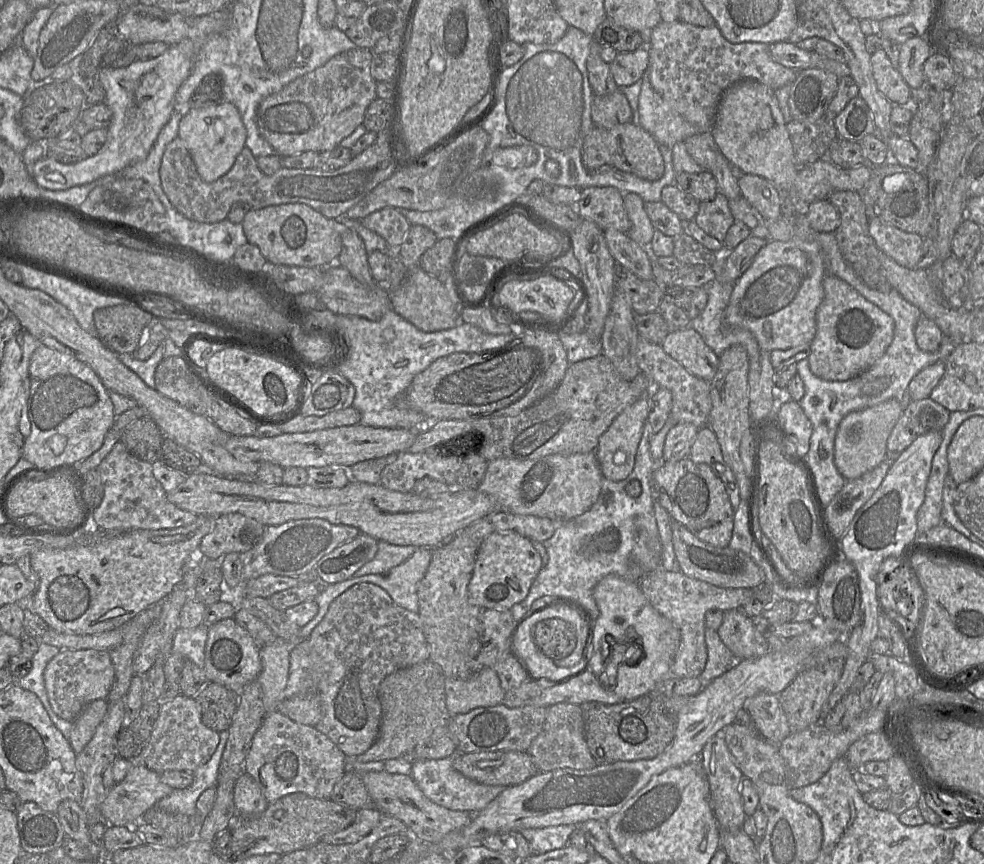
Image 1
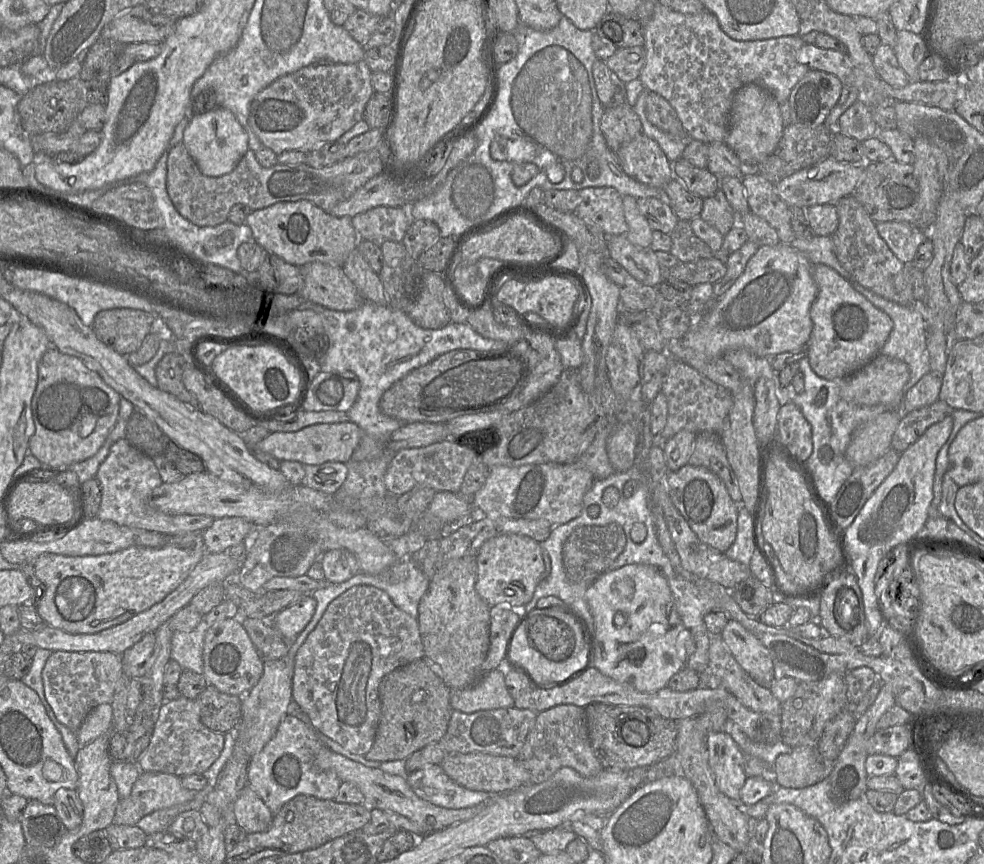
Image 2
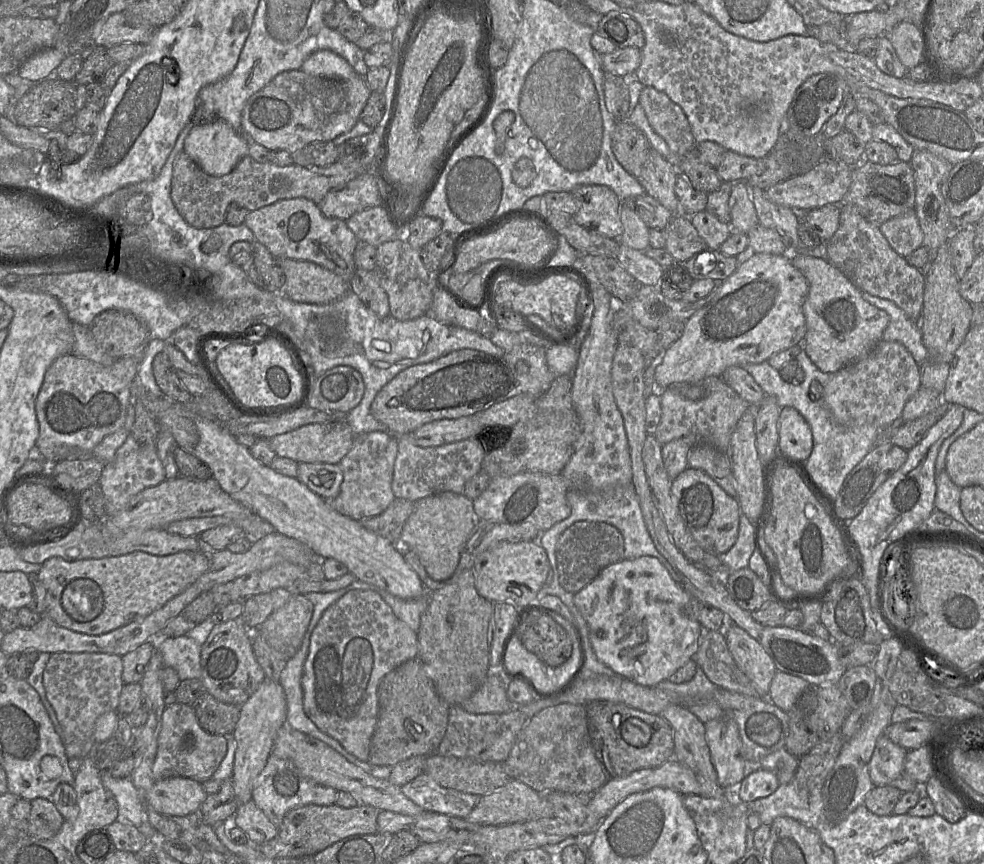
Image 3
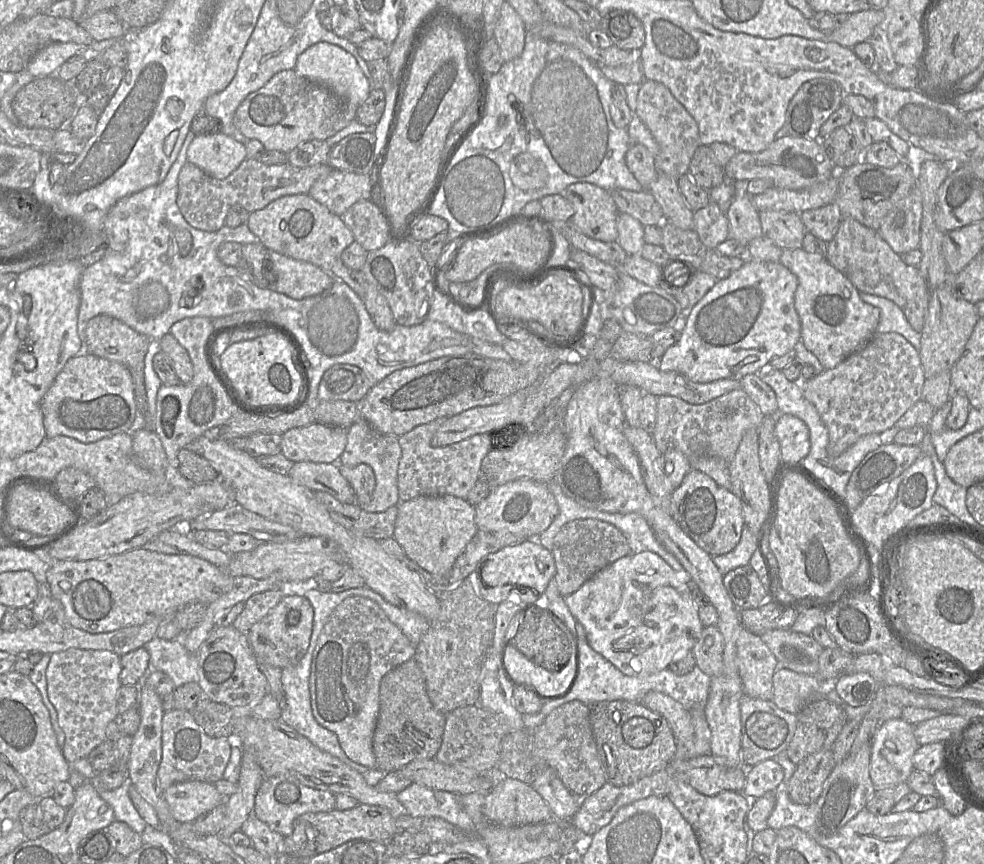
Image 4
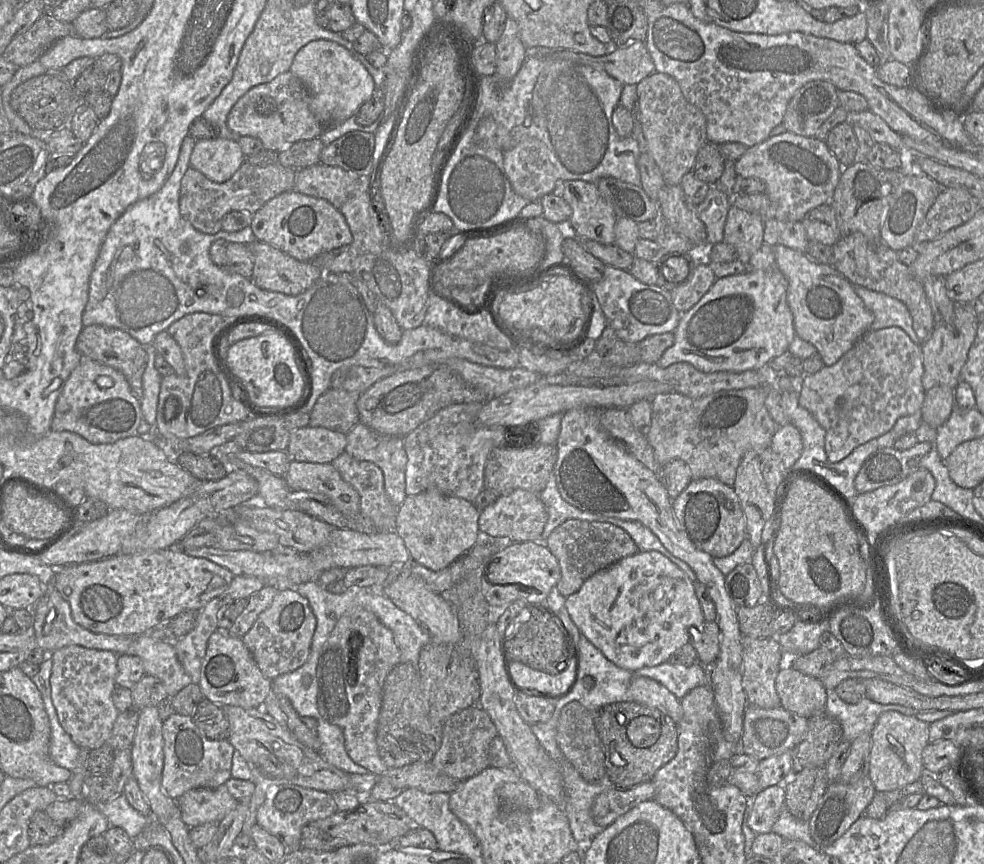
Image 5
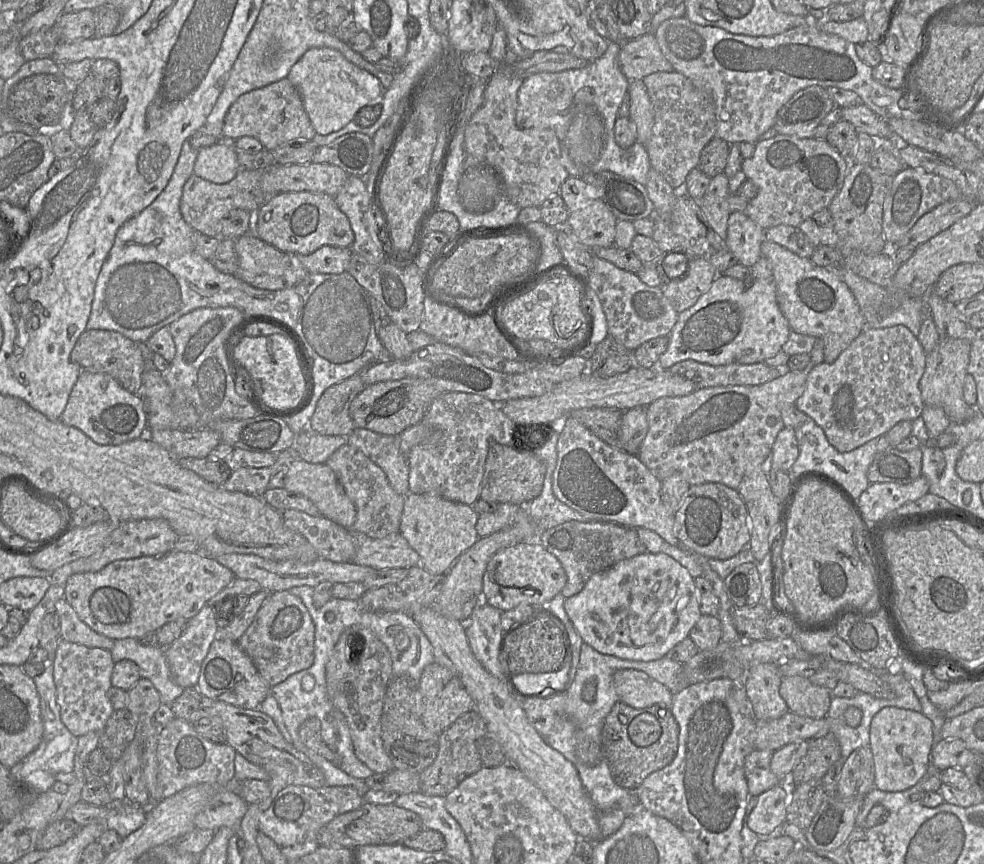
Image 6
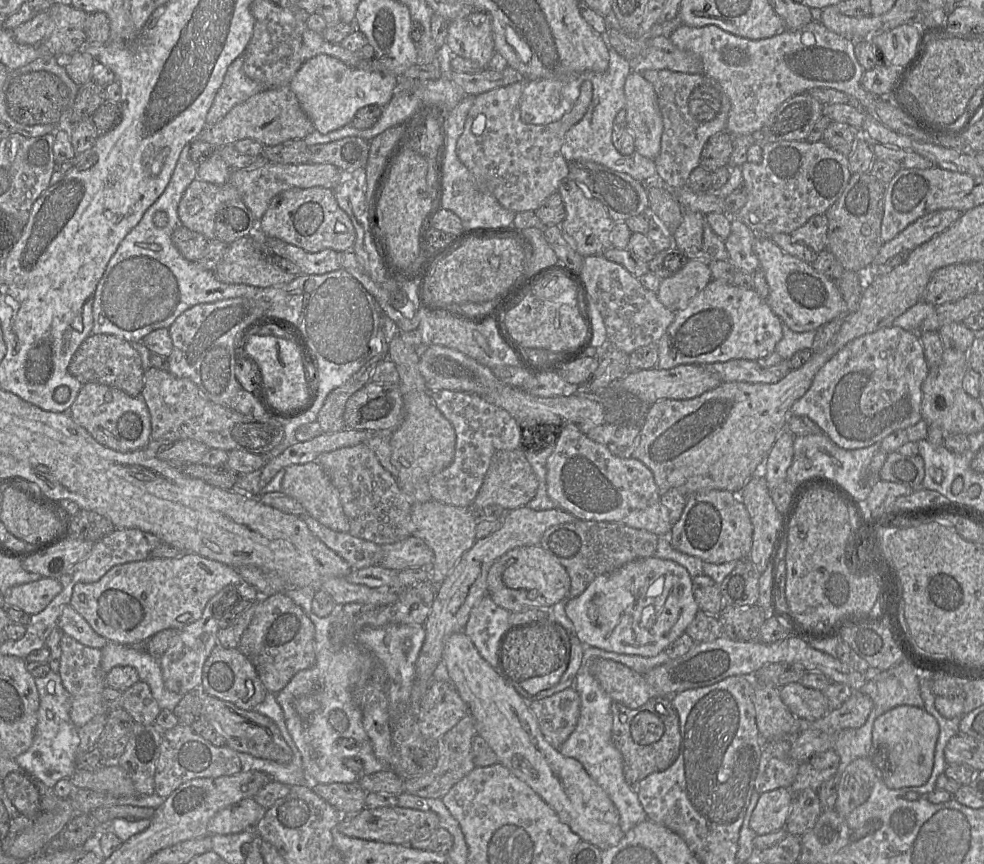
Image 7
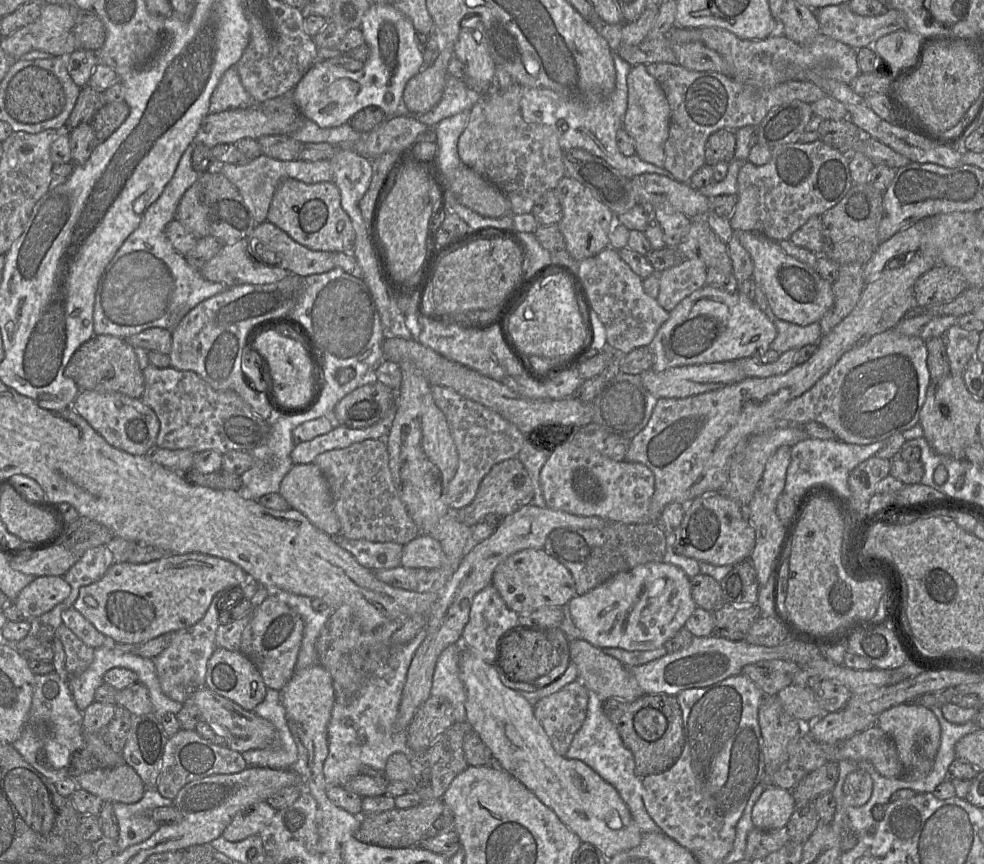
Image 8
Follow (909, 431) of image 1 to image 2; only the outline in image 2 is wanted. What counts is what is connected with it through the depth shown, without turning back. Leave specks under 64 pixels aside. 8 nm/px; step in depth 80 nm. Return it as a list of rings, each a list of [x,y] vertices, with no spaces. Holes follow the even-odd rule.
[[[938,400],[929,406],[906,413],[893,434],[891,448],[898,453],[904,452],[930,426],[942,421],[954,410],[946,402]]]

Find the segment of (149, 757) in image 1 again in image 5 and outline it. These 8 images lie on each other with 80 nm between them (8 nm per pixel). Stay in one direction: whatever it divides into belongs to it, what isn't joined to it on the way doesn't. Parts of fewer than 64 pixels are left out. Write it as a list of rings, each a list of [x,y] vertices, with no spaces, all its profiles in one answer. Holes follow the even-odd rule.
[[[174,713],[163,721],[162,788],[170,798],[177,800],[185,792],[197,788],[216,788],[225,785],[231,777],[234,747],[228,740],[211,740],[195,725],[190,716]]]

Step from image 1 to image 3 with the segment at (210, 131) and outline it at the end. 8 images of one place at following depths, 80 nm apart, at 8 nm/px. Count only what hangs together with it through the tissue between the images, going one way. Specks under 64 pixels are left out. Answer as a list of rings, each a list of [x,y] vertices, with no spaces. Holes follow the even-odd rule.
[[[222,119],[194,125],[184,142],[184,152],[215,177],[230,173],[248,150],[245,138]]]

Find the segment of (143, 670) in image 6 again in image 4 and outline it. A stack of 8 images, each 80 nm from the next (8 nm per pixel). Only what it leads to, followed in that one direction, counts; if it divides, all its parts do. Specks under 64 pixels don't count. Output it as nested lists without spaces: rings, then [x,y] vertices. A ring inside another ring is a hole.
[[[155,637],[144,647],[150,654],[150,669],[167,674],[175,687],[198,682],[198,654],[189,652],[181,639]]]

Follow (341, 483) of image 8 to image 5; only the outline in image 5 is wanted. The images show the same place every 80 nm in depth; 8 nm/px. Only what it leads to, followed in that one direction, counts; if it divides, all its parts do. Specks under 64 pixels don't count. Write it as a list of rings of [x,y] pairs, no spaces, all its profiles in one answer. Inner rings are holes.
[[[345,451],[331,464],[359,494],[360,513],[373,521],[377,531],[394,531],[399,506],[395,506],[385,492],[381,469],[370,461],[357,460]]]

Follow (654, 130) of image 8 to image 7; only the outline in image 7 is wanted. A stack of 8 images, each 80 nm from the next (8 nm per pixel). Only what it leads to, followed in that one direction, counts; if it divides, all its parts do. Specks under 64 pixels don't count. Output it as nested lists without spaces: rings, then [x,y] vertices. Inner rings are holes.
[[[631,71],[625,81],[626,125],[634,136],[635,151],[655,160],[660,153],[663,119],[653,85],[641,72]]]

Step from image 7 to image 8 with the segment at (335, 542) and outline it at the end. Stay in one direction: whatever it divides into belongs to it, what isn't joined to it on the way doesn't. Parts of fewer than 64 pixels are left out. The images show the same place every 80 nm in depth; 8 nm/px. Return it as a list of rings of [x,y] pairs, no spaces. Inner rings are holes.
[[[341,534],[331,536],[344,550],[348,551],[363,567],[376,571],[400,566],[403,545],[394,542],[371,542],[355,540]]]

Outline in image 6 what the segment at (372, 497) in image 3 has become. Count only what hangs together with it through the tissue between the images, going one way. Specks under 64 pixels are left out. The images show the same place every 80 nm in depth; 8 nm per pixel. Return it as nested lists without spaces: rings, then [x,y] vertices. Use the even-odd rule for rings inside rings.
[[[355,427],[346,437],[346,443],[358,448],[378,465],[398,494],[410,493],[408,457],[400,450],[399,435],[384,435]]]

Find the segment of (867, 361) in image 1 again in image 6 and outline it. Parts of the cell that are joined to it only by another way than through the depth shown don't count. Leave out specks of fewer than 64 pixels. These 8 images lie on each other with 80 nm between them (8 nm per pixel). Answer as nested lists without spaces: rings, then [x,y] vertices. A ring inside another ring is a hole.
[[[764,240],[761,254],[770,260],[776,283],[777,302],[792,331],[824,342],[824,361],[833,363],[866,328],[862,311],[836,270],[817,266],[784,246]]]

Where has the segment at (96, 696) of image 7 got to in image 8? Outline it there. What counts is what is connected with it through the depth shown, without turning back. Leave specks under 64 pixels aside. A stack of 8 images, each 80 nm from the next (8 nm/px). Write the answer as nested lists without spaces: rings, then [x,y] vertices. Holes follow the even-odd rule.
[[[63,623],[57,628],[56,635],[65,650],[65,668],[71,676],[83,673],[94,659],[94,648],[86,645]]]

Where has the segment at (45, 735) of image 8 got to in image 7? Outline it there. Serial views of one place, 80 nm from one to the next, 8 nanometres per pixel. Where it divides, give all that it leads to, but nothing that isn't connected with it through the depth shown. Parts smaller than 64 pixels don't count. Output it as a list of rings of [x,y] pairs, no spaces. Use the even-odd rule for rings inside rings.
[[[51,670],[45,677],[35,678],[40,705],[34,740],[30,748],[18,755],[16,763],[43,782],[53,788],[61,779],[69,779],[76,771],[76,758],[80,738],[78,728],[70,718],[71,698],[62,684],[59,673]]]

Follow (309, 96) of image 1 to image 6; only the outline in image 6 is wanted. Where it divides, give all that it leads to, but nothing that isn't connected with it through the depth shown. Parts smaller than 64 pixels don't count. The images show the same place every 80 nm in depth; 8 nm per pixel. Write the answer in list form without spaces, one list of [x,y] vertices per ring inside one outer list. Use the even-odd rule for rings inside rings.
[[[286,77],[241,95],[226,114],[222,135],[226,141],[235,141],[244,136],[254,137],[266,150],[271,151],[294,139],[312,140],[316,131],[299,92]]]

